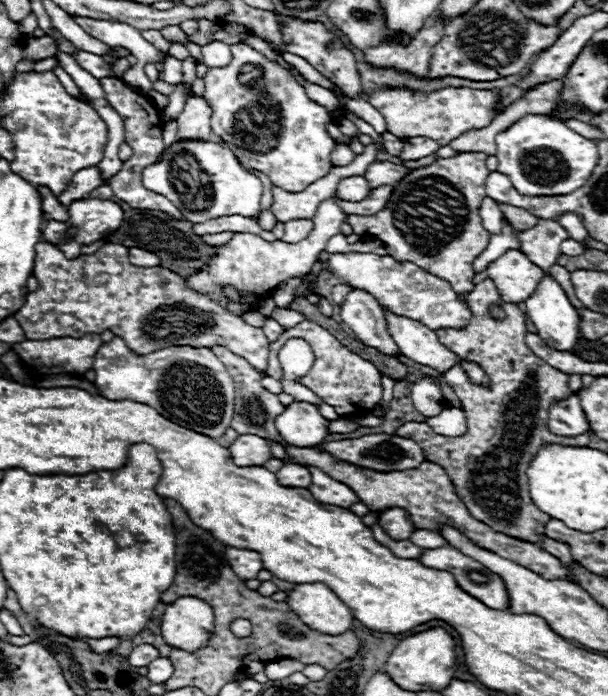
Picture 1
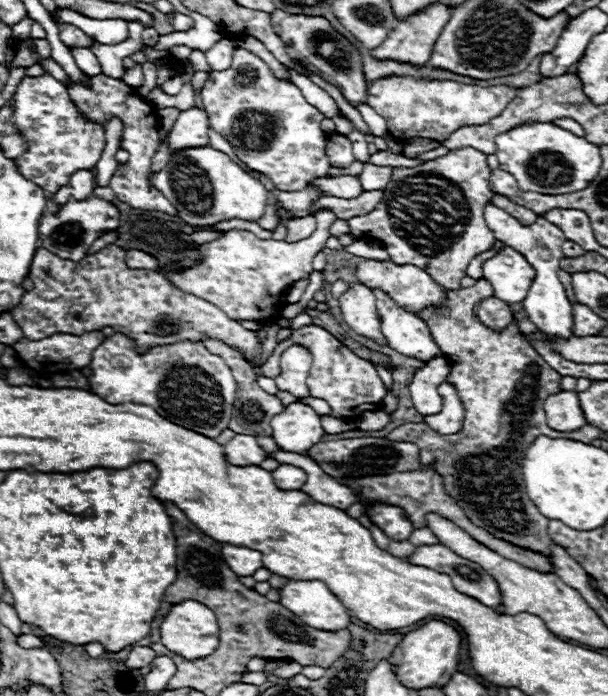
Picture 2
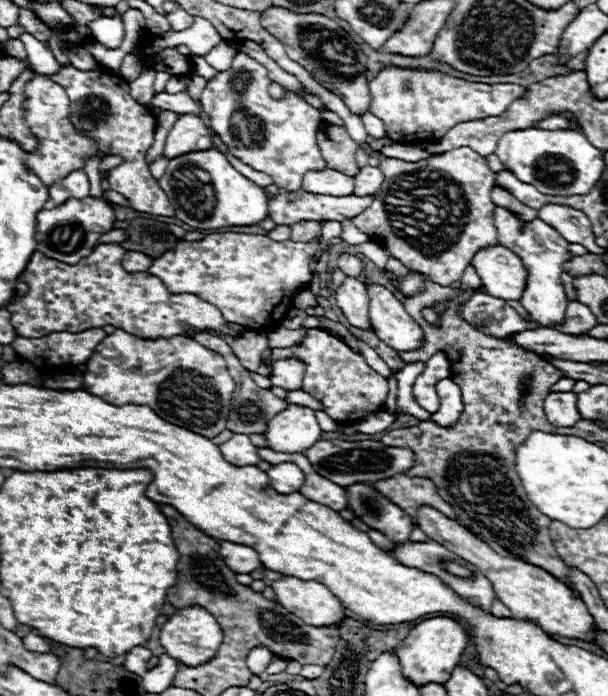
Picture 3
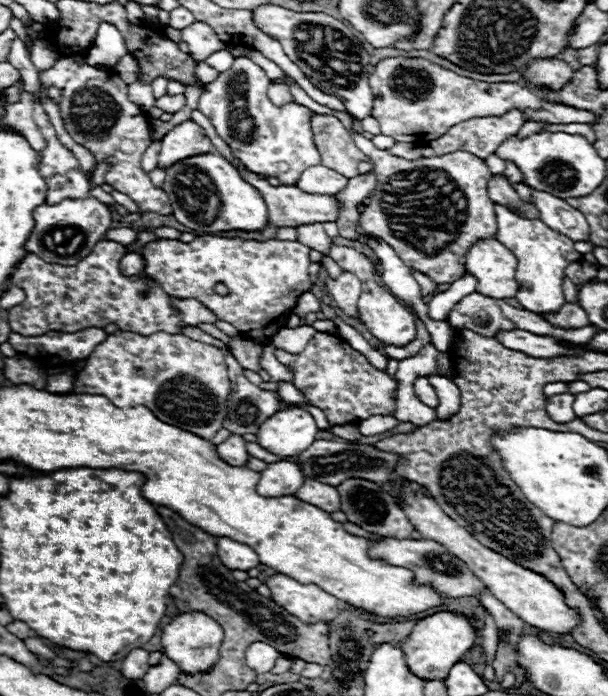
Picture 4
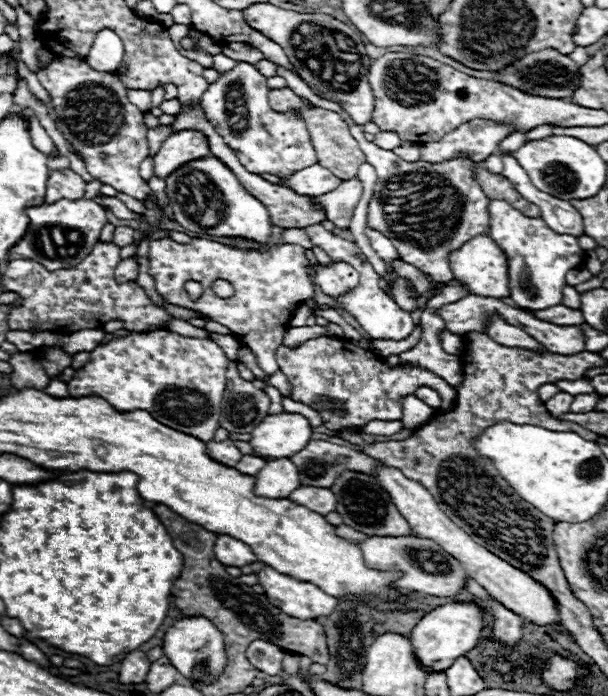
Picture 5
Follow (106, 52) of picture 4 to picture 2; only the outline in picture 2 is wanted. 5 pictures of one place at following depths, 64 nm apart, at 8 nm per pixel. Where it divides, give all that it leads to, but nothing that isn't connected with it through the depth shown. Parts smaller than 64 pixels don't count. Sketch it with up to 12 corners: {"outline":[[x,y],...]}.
{"outline":[[68,8],[54,22],[74,24],[100,44],[120,44],[128,26],[120,18],[86,18]]}

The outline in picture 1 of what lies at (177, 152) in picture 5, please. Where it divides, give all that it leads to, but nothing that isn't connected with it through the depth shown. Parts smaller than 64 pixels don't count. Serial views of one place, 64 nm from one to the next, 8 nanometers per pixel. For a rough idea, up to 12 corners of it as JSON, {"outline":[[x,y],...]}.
{"outline":[[192,96],[176,140],[210,140],[212,110]]}

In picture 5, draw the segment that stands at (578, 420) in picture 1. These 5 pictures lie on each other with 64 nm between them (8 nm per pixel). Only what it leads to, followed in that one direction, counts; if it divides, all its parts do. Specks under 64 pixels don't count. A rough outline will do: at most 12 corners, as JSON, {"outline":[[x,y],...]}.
{"outline":[[558,392],[546,402],[554,416],[570,412],[572,394]]}

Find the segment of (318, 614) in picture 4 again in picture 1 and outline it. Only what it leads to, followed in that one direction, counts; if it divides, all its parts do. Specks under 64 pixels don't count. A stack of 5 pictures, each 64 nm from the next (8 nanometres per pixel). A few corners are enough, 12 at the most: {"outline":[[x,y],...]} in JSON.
{"outline":[[296,584],[286,604],[312,630],[352,628],[350,608],[324,584]]}

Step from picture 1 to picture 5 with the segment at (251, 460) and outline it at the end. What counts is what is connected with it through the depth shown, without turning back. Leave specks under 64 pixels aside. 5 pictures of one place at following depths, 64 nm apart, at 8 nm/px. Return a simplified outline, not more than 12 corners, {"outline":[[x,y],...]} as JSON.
{"outline":[[230,440],[206,442],[208,456],[234,466],[240,452]]}

